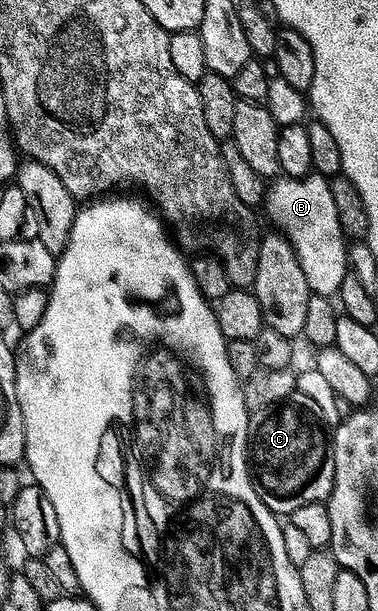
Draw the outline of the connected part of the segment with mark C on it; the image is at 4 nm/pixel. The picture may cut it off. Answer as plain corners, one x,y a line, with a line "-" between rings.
302,394
296,395
284,404
276,404
256,415
251,422
249,437
249,463
251,465
251,481
255,484
257,494
265,506
283,518
291,518
295,511
305,506
324,504
330,500
335,485
335,458
329,436
323,433
324,425
307,407
311,400

